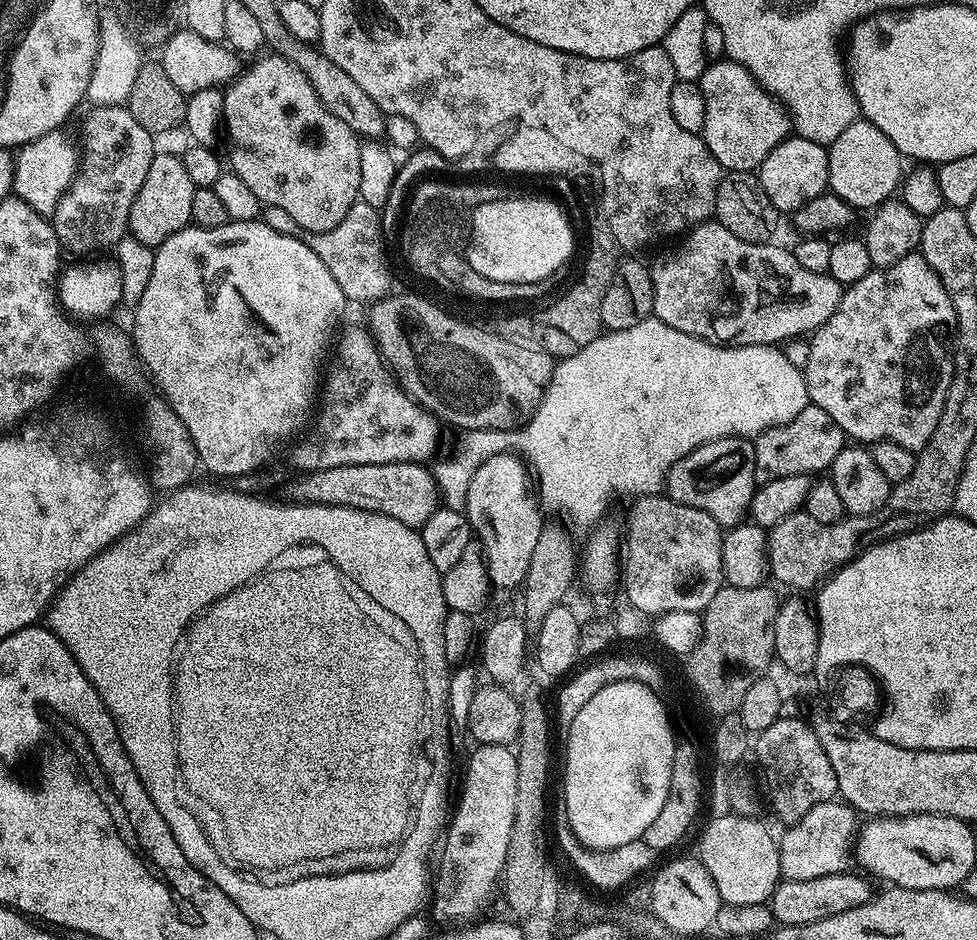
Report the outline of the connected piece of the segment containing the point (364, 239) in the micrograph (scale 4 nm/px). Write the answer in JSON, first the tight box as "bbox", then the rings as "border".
{"bbox":[262,202,393,306],"border":[[[357,202],[350,206],[346,218],[334,226],[334,230],[325,232],[310,233],[286,210],[278,210],[278,206],[267,206],[263,209],[262,219],[264,223],[270,225],[278,234],[286,234],[290,238],[298,238],[306,241],[310,250],[322,258],[322,266],[334,274],[334,282],[342,286],[342,294],[349,301],[357,300],[360,304],[371,306],[377,300],[383,300],[385,296],[393,291],[392,276],[388,273],[388,256],[384,253],[384,236],[380,233],[380,216],[381,213],[374,206]]]}

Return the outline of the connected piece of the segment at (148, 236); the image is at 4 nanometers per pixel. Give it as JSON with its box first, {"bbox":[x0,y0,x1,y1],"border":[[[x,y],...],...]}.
{"bbox":[128,150,196,249],"border":[[[164,150],[157,151],[152,159],[150,174],[146,174],[146,182],[142,182],[142,190],[138,190],[138,198],[134,198],[134,206],[130,206],[128,232],[138,242],[150,249],[159,248],[166,238],[175,232],[189,227],[192,215],[190,205],[194,202],[196,184],[191,181],[179,155],[171,156]]]}

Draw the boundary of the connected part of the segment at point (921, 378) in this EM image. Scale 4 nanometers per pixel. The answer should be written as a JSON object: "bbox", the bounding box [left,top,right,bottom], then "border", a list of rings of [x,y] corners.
{"bbox":[802,251,955,448],"border":[[[919,251],[888,268],[868,272],[866,278],[843,289],[834,314],[811,333],[809,357],[802,367],[809,401],[826,410],[845,437],[856,439],[853,441],[889,440],[903,448],[924,448],[938,426],[938,418],[942,418],[942,406],[952,381],[955,330],[952,296]]]}

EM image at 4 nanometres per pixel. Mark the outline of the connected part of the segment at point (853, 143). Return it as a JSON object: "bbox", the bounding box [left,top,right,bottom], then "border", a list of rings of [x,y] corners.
{"bbox":[828,118,902,210],"border":[[[857,118],[828,150],[828,186],[832,193],[842,198],[851,208],[871,210],[889,199],[899,189],[902,179],[902,157],[894,142],[868,120]]]}

